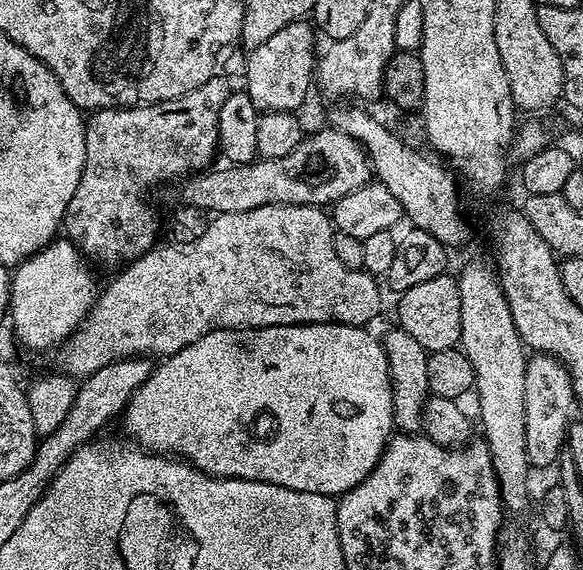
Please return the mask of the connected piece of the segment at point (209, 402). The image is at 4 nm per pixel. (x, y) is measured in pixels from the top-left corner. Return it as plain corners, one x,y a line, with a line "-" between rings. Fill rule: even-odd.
292,324
266,328
224,328
208,332
194,344
183,346
183,350
175,355
164,357
154,367
147,382
143,382
143,386
139,386
139,390
135,390
129,399
129,405
123,413
125,428
130,432
130,437
137,436
133,438
140,447
158,454
172,454
208,476
267,482
275,486
287,486
296,492
318,492
324,496
340,498
344,492
359,486
367,474
371,474
371,470
381,460
390,436
395,432
393,387
385,345
378,337
376,340
369,330
368,327
355,324

